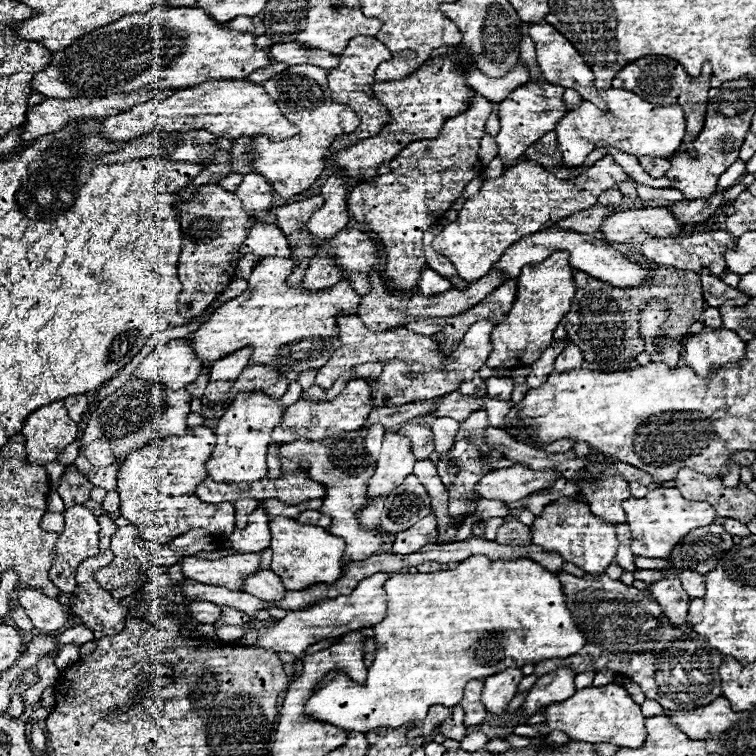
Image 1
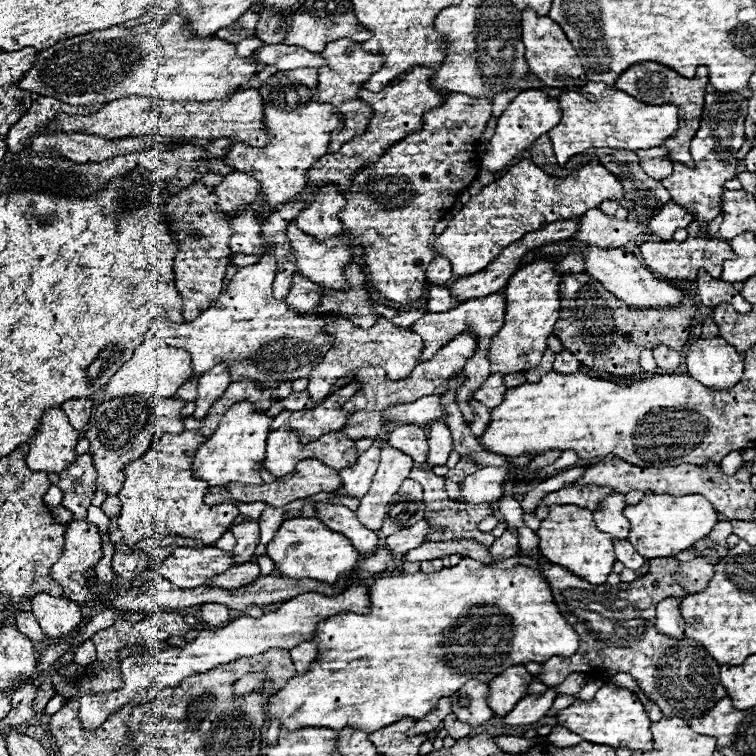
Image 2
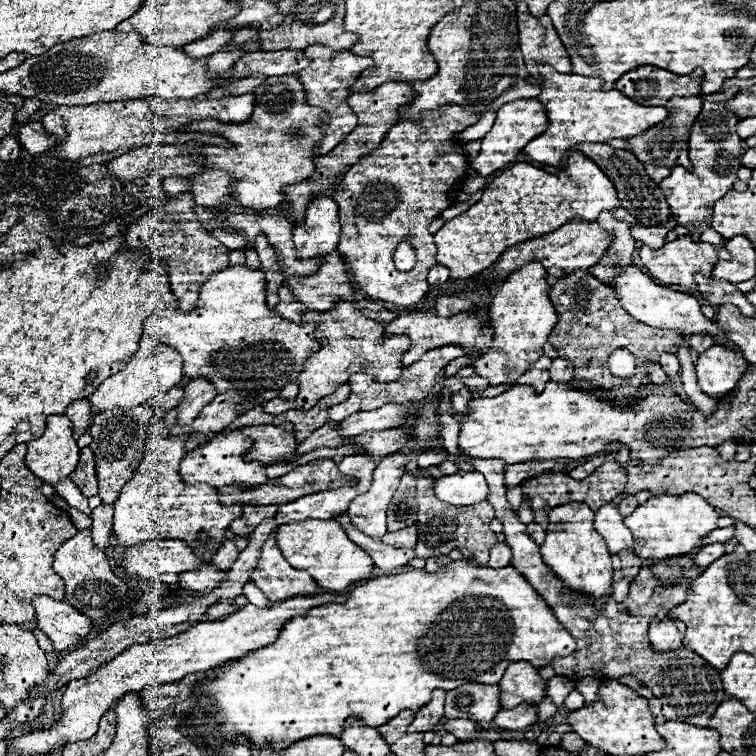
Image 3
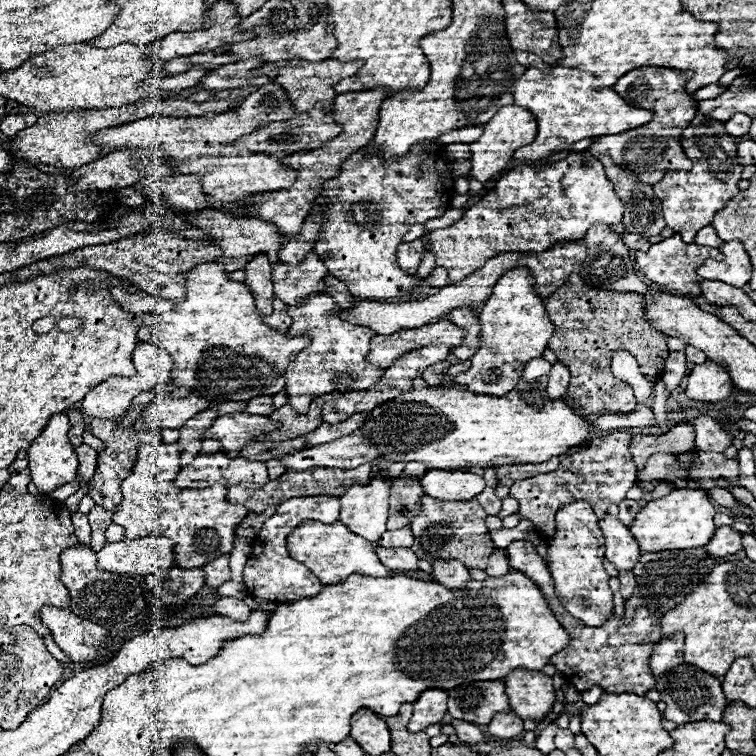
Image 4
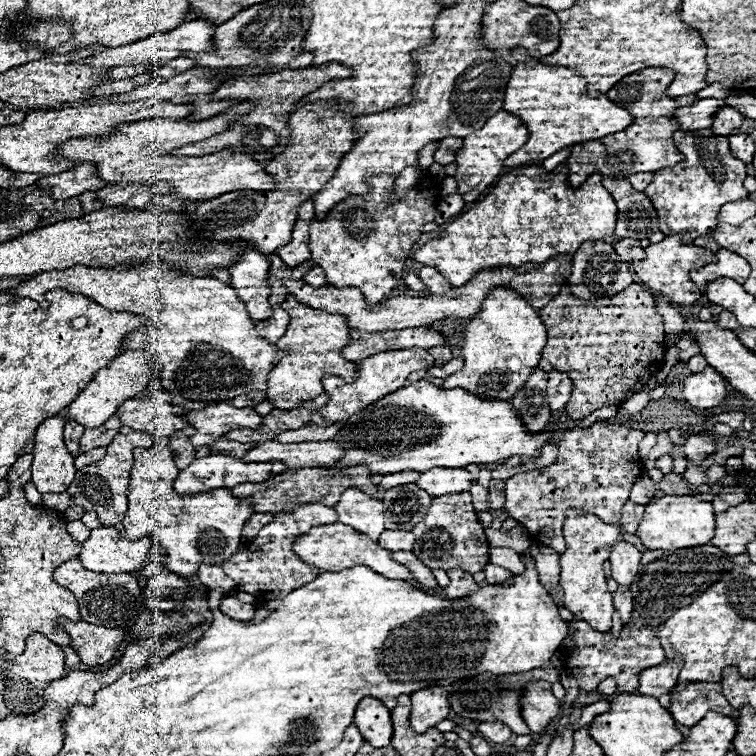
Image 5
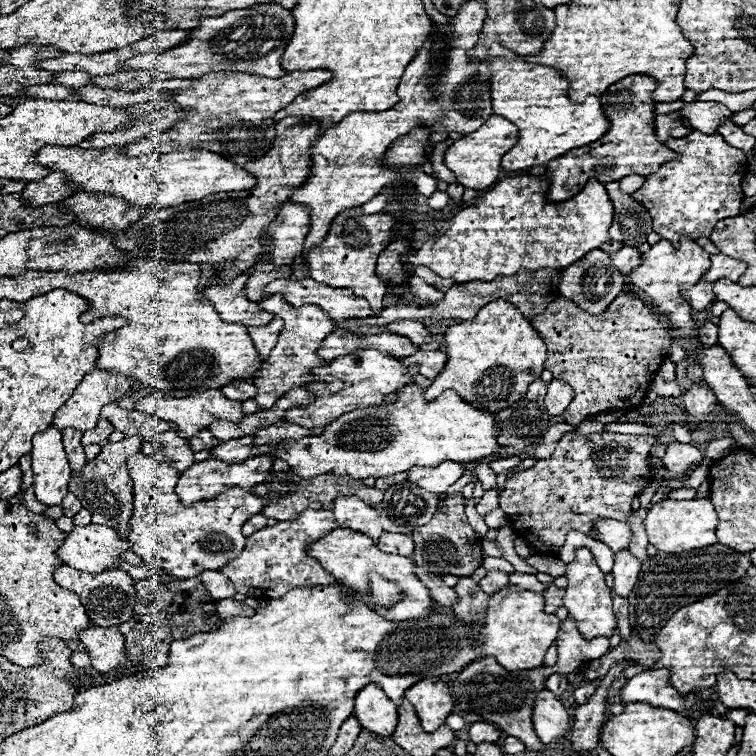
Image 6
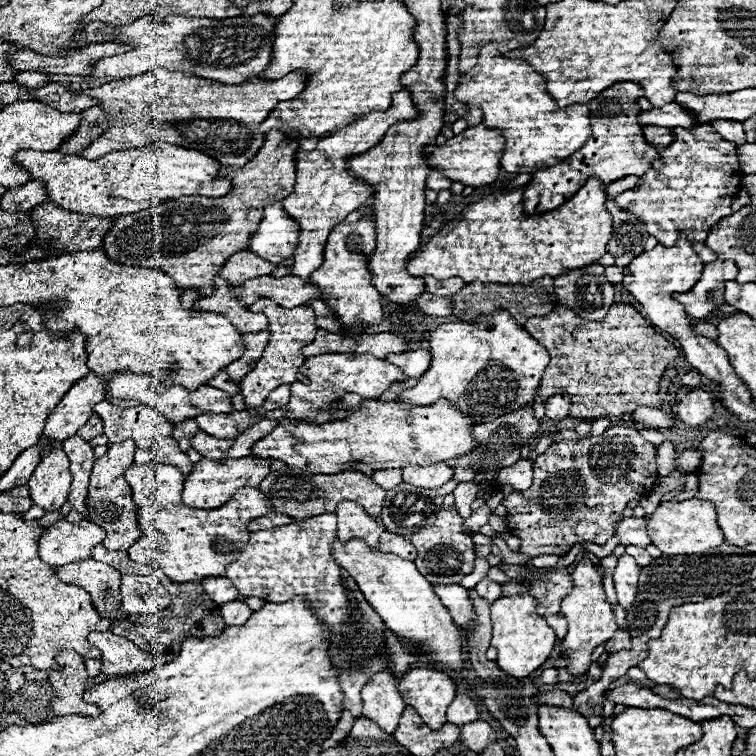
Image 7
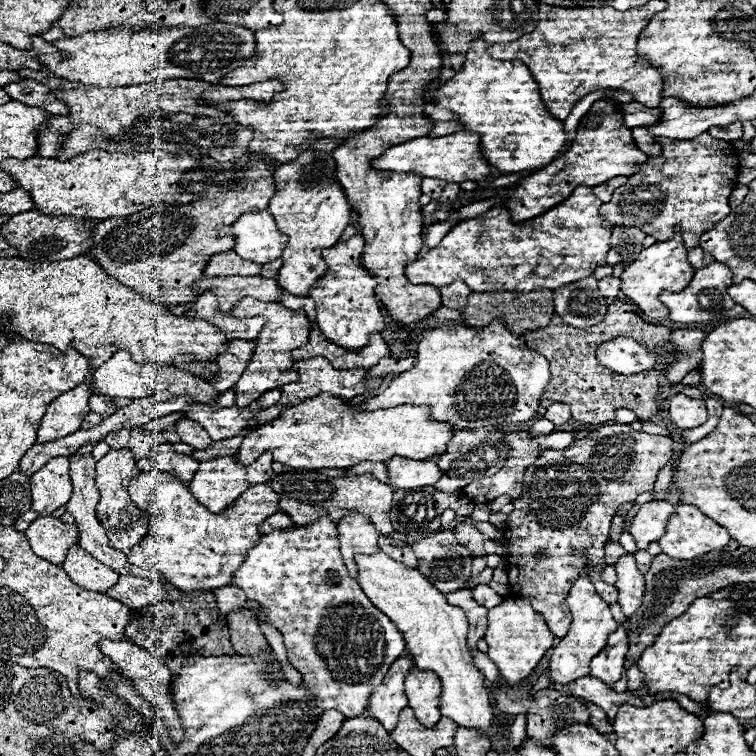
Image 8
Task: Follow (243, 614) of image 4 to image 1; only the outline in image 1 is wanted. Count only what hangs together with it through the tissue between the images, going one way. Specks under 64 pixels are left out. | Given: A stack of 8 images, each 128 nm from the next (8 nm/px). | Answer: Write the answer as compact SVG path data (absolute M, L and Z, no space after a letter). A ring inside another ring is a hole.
M190 602L188 606L186 606L186 614L192 618L192 620L196 620L196 622L200 622L200 624L214 624L214 622L218 622L218 618L220 618L220 608L216 606L216 604L212 604L212 602Z

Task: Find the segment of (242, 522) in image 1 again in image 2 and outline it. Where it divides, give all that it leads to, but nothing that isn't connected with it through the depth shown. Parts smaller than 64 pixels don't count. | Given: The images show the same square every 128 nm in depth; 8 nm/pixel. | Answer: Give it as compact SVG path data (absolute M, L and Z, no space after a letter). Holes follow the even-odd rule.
M238 502L240 514L234 520L234 524L242 524L242 522L248 522L248 520L258 520L264 508L266 508L264 502Z

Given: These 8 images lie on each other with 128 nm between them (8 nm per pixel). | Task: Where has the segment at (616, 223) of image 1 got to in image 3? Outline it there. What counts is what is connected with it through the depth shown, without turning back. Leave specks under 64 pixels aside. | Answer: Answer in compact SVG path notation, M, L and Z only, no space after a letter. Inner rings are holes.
M572 218L572 222L560 226L560 230L552 234L546 234L544 238L534 238L534 240L528 240L524 244L518 244L506 250L494 264L494 278L496 282L502 282L512 270L522 268L528 262L540 262L546 268L546 280L552 286L564 274L572 274L576 270L588 270L590 266L594 266L602 258L602 254L606 254L608 246L612 246L612 234L608 234L606 230L600 230L596 222Z

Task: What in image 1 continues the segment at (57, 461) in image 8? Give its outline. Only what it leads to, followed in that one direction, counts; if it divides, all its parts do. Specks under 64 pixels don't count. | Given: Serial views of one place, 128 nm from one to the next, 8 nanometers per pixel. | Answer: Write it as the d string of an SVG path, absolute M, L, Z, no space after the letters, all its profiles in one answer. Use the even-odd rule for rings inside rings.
M52 402L34 410L26 418L22 434L26 438L28 460L34 464L46 464L56 460L56 456L76 440L78 424L68 418L62 402Z

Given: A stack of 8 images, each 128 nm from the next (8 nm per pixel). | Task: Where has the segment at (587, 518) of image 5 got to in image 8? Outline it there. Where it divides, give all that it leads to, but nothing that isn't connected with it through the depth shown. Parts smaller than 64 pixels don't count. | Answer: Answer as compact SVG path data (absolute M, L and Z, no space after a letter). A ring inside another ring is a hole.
M652 500L642 504L638 514L632 518L628 532L632 534L638 548L648 548L666 532L666 522L672 516L674 506L664 500ZM583 571L580 578L574 582L566 598L566 604L572 612L572 626L568 634L560 640L560 644L554 648L550 658L550 670L548 670L552 682L558 682L558 684L568 684L568 682L574 682L576 678L588 676L590 660L606 646L608 636L618 628L618 622L612 618L608 604L598 596L586 571Z

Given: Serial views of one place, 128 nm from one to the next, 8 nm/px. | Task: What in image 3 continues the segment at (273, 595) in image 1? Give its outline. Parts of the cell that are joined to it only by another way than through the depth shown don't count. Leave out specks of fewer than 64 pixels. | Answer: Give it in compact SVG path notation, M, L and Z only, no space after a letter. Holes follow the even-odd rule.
M214 566L202 568L202 570L194 570L194 572L184 572L180 576L178 588L182 592L212 592L214 588L218 588L222 582L226 582L226 570L216 570Z

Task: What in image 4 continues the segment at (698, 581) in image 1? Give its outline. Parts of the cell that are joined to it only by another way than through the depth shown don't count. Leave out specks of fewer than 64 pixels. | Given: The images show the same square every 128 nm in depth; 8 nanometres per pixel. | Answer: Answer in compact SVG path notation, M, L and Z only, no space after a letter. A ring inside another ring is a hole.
M720 526L716 530L716 534L712 536L712 540L704 546L704 550L708 554L712 554L712 558L722 558L722 556L728 556L728 554L736 554L738 550L742 550L740 534L734 532L730 526Z

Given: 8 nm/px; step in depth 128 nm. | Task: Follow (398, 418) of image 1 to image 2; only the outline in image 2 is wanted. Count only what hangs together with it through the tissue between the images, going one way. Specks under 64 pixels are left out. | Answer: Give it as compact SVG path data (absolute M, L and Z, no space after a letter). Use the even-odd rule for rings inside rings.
M356 412L352 414L350 422L342 428L344 434L348 434L352 440L360 438L376 438L380 428L384 428L388 422L380 412Z

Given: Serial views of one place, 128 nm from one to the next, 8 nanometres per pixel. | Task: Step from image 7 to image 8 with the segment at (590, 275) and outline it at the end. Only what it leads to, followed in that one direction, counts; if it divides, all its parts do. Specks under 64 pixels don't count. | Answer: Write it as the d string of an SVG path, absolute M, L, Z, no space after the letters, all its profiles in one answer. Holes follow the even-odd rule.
M594 276L572 282L572 286L560 286L554 292L556 314L564 316L566 324L574 328L590 328L604 320L608 310L606 298L598 292L598 280Z

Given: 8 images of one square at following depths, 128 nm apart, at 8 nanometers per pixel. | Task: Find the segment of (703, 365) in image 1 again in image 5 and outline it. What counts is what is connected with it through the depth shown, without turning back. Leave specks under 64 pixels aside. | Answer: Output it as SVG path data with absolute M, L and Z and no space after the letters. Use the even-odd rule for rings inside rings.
M706 366L702 372L690 374L684 380L684 398L694 408L714 408L724 396L726 380L712 366Z

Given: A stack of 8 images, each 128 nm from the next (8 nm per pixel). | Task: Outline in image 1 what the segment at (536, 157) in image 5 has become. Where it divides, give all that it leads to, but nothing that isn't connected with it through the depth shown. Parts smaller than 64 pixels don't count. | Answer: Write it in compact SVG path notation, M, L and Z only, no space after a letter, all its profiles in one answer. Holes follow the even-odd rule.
M598 90L600 96L608 105L608 112L602 116L596 116L596 106L590 102L582 102L578 110L566 112L562 122L556 126L560 152L566 166L582 166L584 158L604 146L614 146L626 154L632 156L652 156L652 158L670 158L678 146L682 144L682 138L686 134L686 118L678 104L660 108L652 102L642 100L638 94L630 90Z

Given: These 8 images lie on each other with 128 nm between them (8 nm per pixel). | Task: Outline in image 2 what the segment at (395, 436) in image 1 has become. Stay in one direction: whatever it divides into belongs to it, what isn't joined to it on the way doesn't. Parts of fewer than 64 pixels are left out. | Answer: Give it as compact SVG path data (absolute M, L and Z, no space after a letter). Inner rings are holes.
M382 444L382 460L378 466L378 472L372 478L368 494L360 500L360 508L356 510L358 520L378 532L382 528L382 520L386 514L386 506L390 498L396 494L400 484L408 478L410 470L414 468L412 458L408 458L404 452Z

